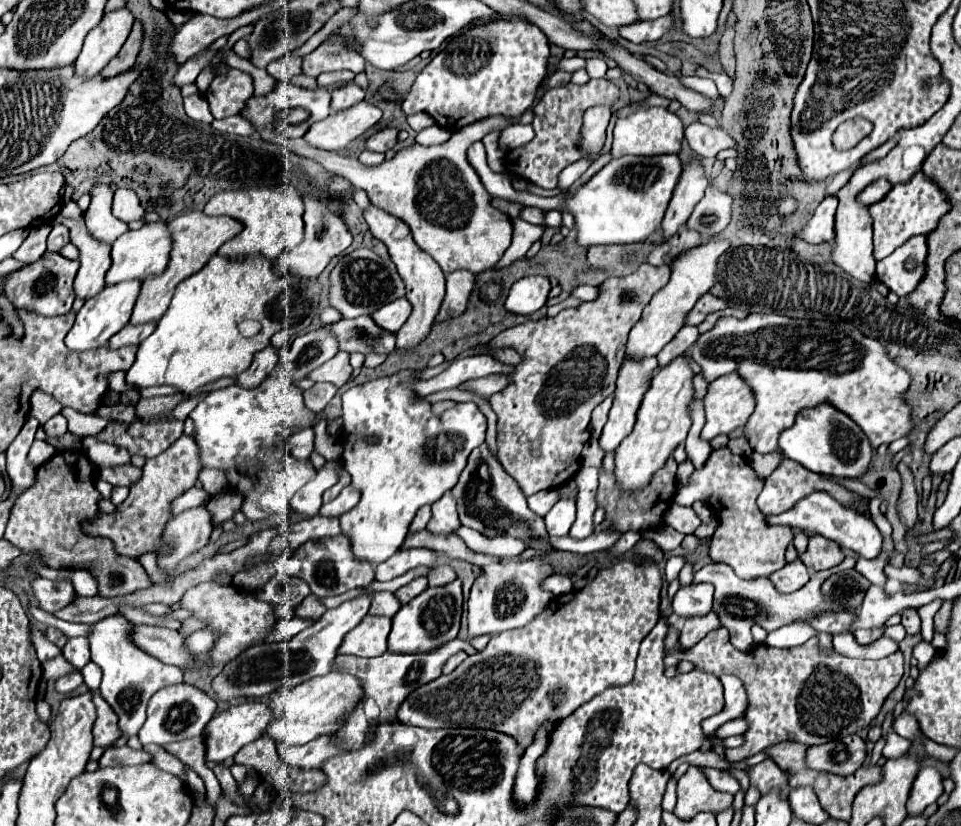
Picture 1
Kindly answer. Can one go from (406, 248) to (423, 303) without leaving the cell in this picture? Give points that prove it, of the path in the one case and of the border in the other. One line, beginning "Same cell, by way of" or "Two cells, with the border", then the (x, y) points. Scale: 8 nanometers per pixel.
Same cell, by way of (409, 277), (418, 290)

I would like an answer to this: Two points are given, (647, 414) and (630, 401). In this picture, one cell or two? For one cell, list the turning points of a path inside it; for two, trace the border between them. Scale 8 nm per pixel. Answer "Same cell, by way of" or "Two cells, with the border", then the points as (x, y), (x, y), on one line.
Two cells, with the border (615, 451), (620, 446), (620, 443), (632, 432), (640, 403), (648, 390), (653, 376)

